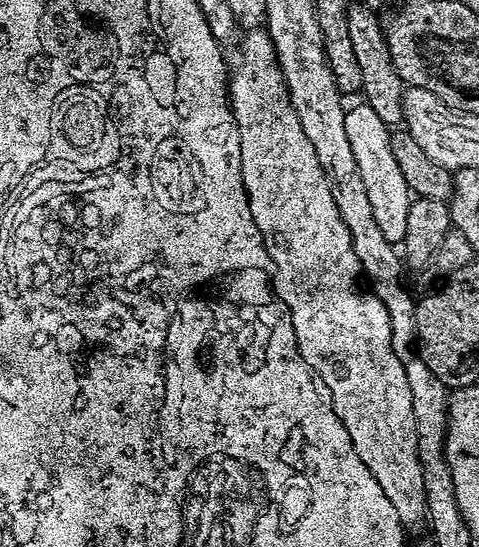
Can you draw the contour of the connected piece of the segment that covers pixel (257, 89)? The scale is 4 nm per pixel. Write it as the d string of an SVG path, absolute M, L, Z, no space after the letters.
M266 30L250 31L243 37L238 64L235 67L233 64L228 79L228 94L230 110L234 112L240 133L240 165L252 221L256 221L256 229L260 229L260 237L270 254L274 292L290 310L300 357L304 357L306 364L322 378L324 385L328 385L336 417L340 417L344 429L348 429L348 437L352 437L360 461L368 465L368 473L376 477L376 485L384 489L384 497L392 501L403 528L411 529L426 519L424 473L418 456L412 389L408 389L406 370L392 349L392 329L387 311L374 292L360 282L363 274L356 249L336 203L332 201L332 189L328 189L316 149L312 149L312 141L304 137L300 117L292 109L276 49Z

